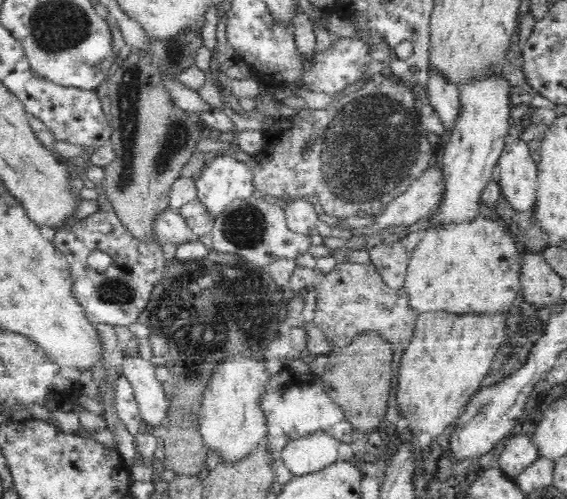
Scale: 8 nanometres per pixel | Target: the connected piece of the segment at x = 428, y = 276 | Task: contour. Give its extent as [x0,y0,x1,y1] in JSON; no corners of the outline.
[405,210,523,313]

